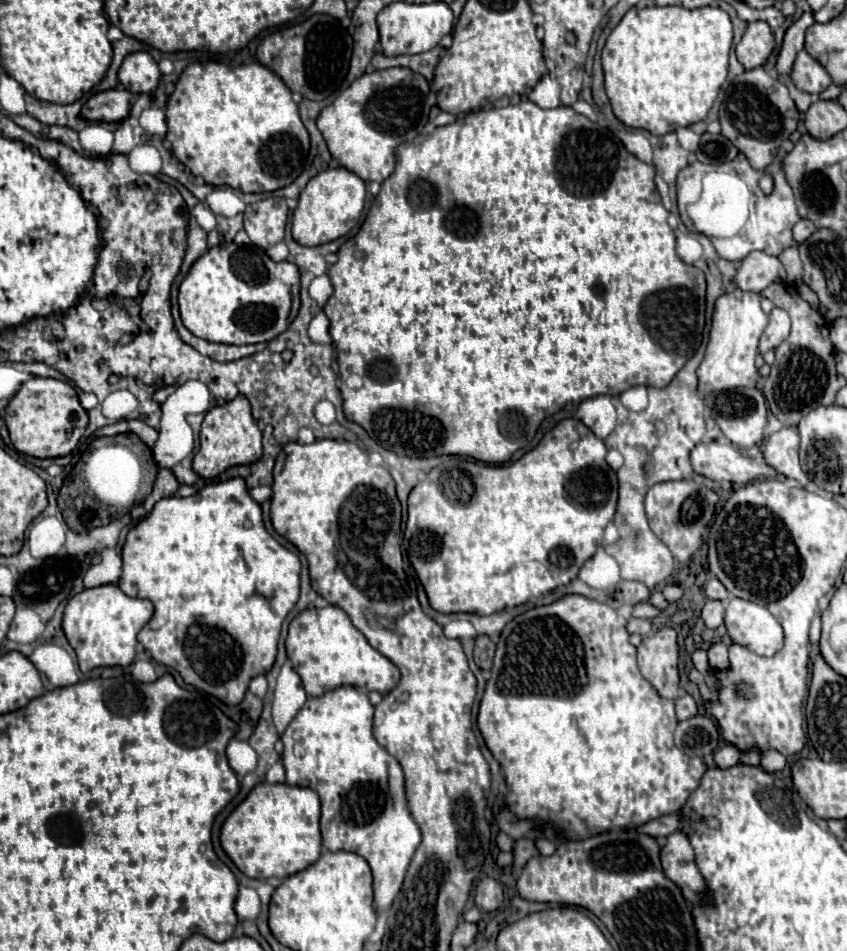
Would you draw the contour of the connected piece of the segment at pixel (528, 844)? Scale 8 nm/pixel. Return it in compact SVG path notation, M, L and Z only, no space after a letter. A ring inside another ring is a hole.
M520 838L518 842L516 842L516 846L514 846L514 870L518 870L518 868L522 868L532 856L538 856L538 850L536 850L536 846L534 846L534 842L532 840L528 840L528 838Z

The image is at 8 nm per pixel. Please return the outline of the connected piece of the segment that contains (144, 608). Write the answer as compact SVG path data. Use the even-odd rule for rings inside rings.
M116 584L86 588L70 598L64 610L62 628L70 646L76 650L80 670L88 672L98 666L128 666L136 654L136 636L152 618L152 612L154 606L150 600L130 598Z

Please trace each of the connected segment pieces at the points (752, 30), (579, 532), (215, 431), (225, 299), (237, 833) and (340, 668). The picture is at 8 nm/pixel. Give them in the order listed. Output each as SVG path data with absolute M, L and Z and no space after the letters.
M752 22L736 46L736 56L746 70L762 66L774 50L774 34L766 22Z
M566 418L560 424L556 424L550 432L544 434L540 444L524 454L520 460L516 460L510 466L492 466L492 464L476 464L470 460L464 460L460 456L450 456L444 464L432 468L422 482L414 486L414 490L408 496L408 522L404 530L404 548L408 554L410 564L414 566L426 594L430 600L430 606L438 612L474 612L474 614L494 614L504 608L512 608L518 604L528 602L530 596L542 596L556 586L564 584L566 580L574 580L582 564L596 552L596 548L602 542L602 534L606 524L616 514L616 502L618 502L618 480L616 472L606 462L608 448L606 444L594 436L594 432L584 426L576 418Z
M236 396L224 406L214 406L202 422L200 432L200 450L194 456L194 470L202 478L214 478L238 464L254 464L262 456L262 432L252 418L250 402L246 396Z
M248 244L210 248L180 284L180 316L198 338L222 344L270 342L282 334L300 308L300 272L292 262L274 262L266 250Z
M258 784L248 798L226 818L220 842L240 872L250 878L292 876L320 856L320 800L312 788L290 784Z
M338 606L326 608L308 608L300 612L288 628L286 638L288 658L292 660L294 670L302 678L302 686L308 696L322 696L324 692L350 684L358 688L366 688L368 692L390 692L398 680L398 668L376 648L372 648L366 636L350 622L344 610Z

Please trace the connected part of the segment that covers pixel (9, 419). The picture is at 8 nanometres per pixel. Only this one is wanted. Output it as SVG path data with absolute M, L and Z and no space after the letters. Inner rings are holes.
M30 378L6 406L4 422L18 452L36 458L60 458L68 456L78 446L88 426L88 412L80 406L78 394L68 382L54 378Z

